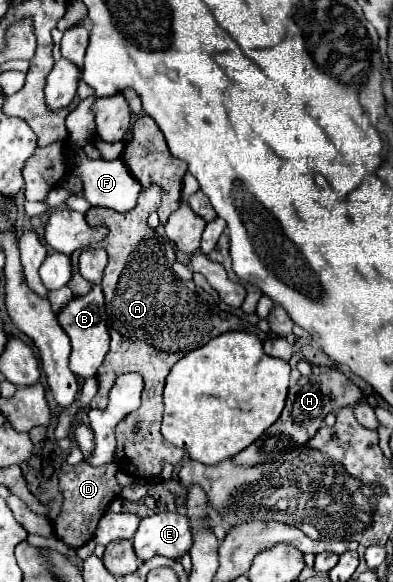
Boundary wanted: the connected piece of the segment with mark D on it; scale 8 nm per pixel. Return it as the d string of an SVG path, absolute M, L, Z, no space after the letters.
M63 462L58 473L58 487L60 493L64 495L62 511L54 521L54 533L60 541L64 541L68 547L82 547L86 545L98 527L98 521L110 507L110 503L120 495L118 481L114 473L118 471L116 463L109 463L103 466L91 466L86 462L81 462L76 466Z

